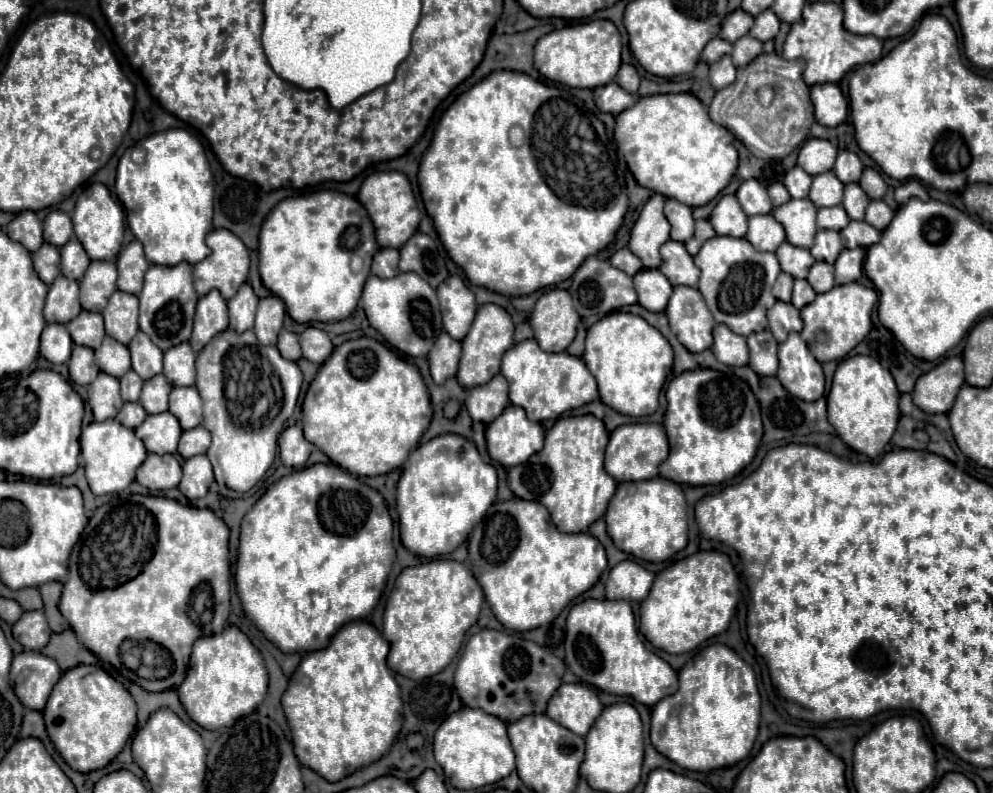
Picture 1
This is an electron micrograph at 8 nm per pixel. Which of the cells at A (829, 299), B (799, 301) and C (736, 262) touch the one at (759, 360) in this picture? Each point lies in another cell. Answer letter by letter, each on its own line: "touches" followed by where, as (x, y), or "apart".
A: apart
B: apart
C: touches (757, 331)

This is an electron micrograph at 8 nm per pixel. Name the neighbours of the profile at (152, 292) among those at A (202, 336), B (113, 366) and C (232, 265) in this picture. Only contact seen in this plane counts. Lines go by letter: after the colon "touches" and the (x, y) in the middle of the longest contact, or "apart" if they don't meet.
A: touches (193, 319)
B: apart
C: touches (193, 283)

